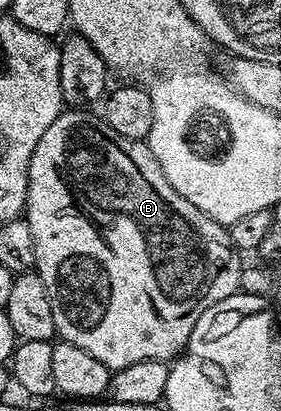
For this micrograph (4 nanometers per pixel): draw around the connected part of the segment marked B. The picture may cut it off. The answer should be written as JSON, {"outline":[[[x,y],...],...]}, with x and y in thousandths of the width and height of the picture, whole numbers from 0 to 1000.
{"outline":[[[238,263],[189,302],[174,302],[160,331],[132,341],[132,360],[117,370],[117,389],[103,394],[103,448],[96,450],[96,499],[89,535],[103,545],[103,564],[117,564],[117,603],[125,606],[125,657],[160,691],[160,710],[174,710],[181,757],[196,781],[196,810],[228,832],[274,837],[274,847],[302,847],[317,866],[359,876],[399,905],[431,895],[459,895],[459,886],[502,886],[516,876],[619,873],[665,844],[673,818],[687,818],[687,798],[701,779],[715,779],[715,759],[758,749],[786,730],[854,713],[865,693],[868,650],[851,647],[854,611],[822,589],[811,552],[762,540],[740,521],[715,516],[658,477],[644,477],[587,438],[587,418],[573,418],[573,399],[559,399],[559,380],[523,355],[520,343],[459,341],[459,331],[431,331],[431,321],[402,321],[363,285],[338,287],[295,263]]]}

